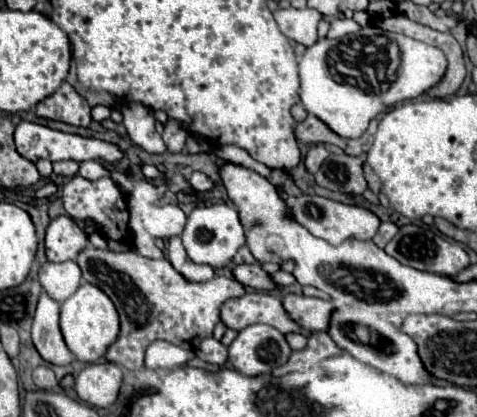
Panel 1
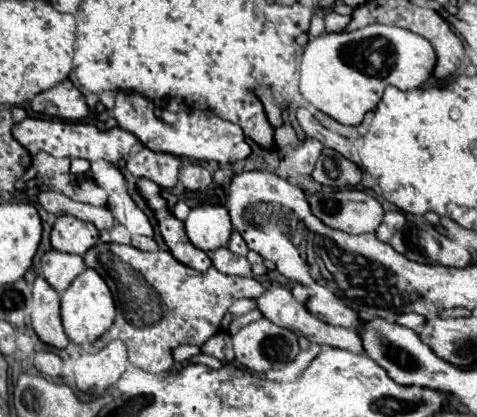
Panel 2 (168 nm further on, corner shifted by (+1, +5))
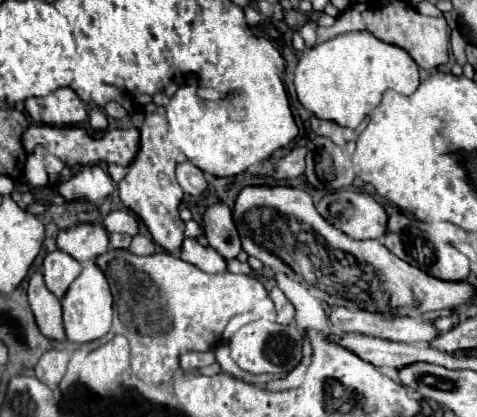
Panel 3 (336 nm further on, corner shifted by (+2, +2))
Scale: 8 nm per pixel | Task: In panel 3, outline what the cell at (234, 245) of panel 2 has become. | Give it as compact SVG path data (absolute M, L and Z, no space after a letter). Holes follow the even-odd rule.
M215 203L205 211L203 227L205 239L217 253L221 253L225 259L237 257L241 251L241 241L231 217L231 209L225 203Z

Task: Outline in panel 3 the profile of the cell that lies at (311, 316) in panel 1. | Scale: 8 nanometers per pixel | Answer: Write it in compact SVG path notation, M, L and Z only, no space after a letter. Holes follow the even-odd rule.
M335 307L333 313L327 317L333 323L333 333L351 331L361 335L371 335L379 339L403 341L403 343L417 343L417 341L431 341L435 339L437 331L433 323L421 321L407 315L385 315L385 313L369 313L369 311L351 311L347 307Z

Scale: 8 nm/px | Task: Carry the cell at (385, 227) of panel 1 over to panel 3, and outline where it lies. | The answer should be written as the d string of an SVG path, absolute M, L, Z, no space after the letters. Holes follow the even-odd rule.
M395 211L395 213L391 213L391 215L389 215L387 231L389 231L389 233L399 233L401 229L405 229L405 227L409 227L409 225L411 225L411 219L409 219L405 213Z

